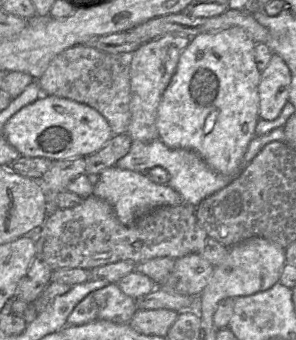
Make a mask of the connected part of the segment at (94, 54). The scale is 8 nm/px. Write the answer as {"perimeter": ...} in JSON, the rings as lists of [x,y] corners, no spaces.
{"perimeter":[[[79,44],[50,61],[37,80],[43,94],[67,98],[96,109],[108,121],[113,135],[127,132],[130,124],[132,53],[108,53]]]}

